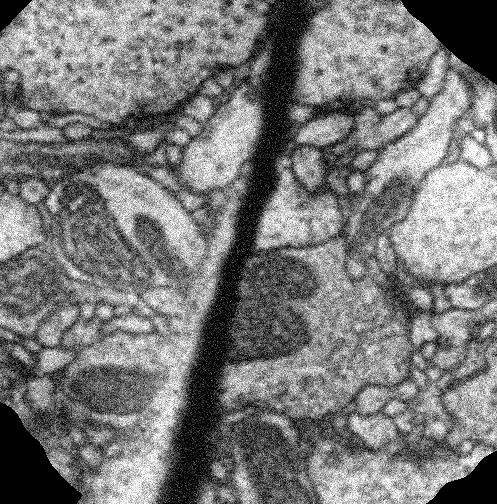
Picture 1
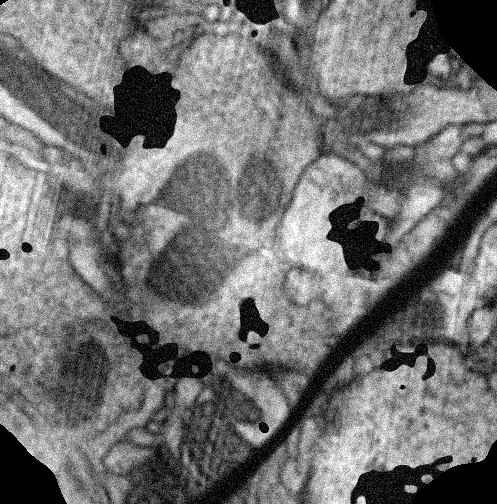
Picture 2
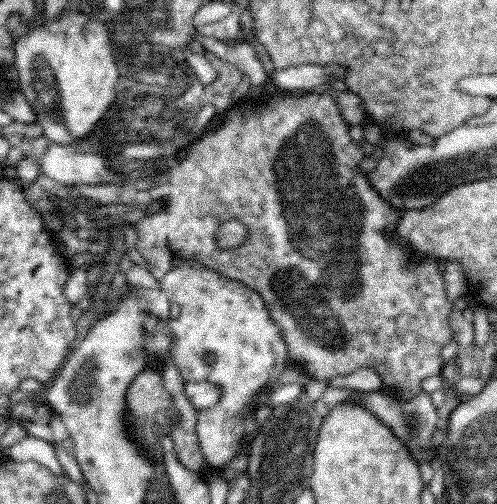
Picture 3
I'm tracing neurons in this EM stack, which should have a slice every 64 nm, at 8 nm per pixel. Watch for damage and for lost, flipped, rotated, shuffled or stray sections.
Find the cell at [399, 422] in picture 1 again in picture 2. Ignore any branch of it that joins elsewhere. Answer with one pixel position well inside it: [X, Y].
[158, 28]

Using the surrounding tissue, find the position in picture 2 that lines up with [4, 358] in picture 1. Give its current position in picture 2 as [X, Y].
[78, 493]

